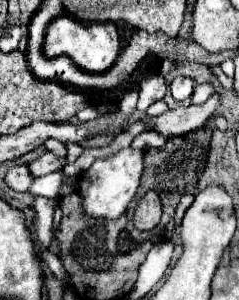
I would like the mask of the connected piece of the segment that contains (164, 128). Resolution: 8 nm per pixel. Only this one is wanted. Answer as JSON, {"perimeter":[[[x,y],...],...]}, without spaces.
{"perimeter":[[[212,94],[204,104],[200,106],[182,106],[174,110],[166,110],[160,116],[142,116],[138,122],[142,122],[148,130],[158,132],[164,138],[182,136],[186,132],[198,130],[204,126],[204,122],[214,114],[214,110],[220,104],[220,96]]]}

